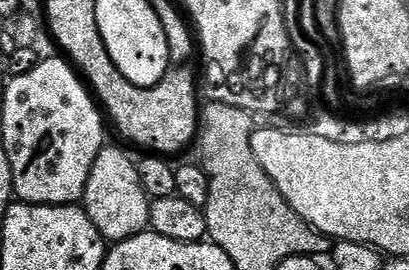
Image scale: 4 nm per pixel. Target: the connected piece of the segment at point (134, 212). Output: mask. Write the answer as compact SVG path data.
M105 147L101 155L97 155L97 163L93 163L93 171L89 175L87 190L81 202L87 210L93 227L108 243L127 241L131 237L144 232L149 226L151 201L141 187L139 170L136 162L123 149Z

